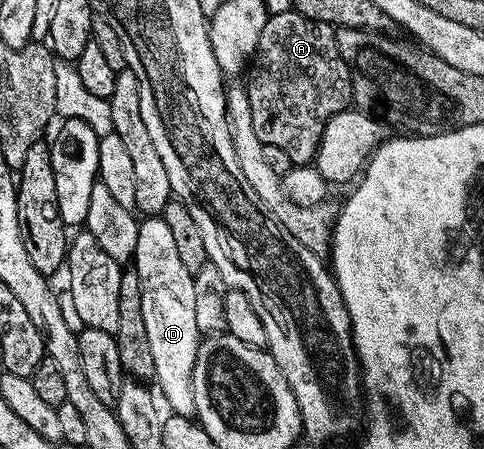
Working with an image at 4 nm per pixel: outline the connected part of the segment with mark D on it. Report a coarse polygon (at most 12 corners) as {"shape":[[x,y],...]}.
{"shape":[[161,215],[138,222],[132,268],[169,412],[194,417],[194,274]]}

